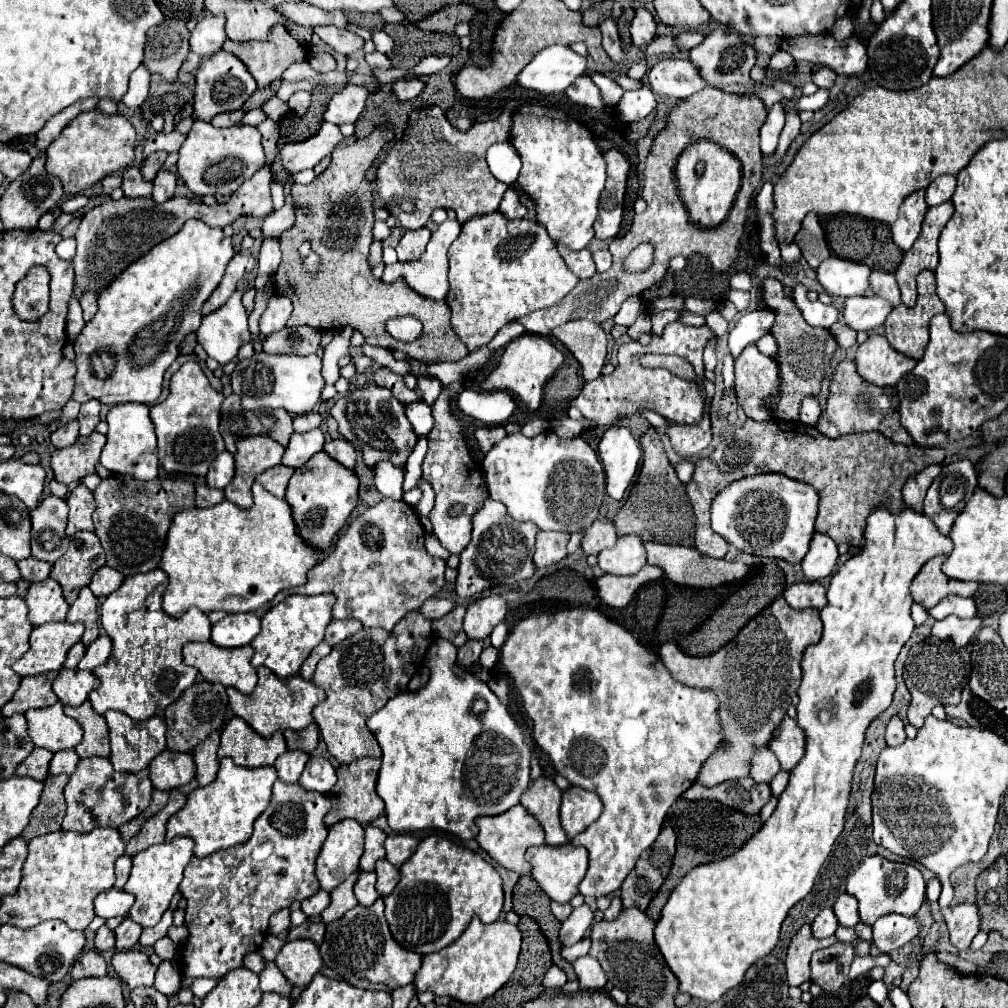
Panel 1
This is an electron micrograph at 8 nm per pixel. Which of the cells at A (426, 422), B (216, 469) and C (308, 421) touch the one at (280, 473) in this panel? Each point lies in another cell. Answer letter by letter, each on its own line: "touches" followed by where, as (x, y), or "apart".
A: apart
B: apart
C: apart

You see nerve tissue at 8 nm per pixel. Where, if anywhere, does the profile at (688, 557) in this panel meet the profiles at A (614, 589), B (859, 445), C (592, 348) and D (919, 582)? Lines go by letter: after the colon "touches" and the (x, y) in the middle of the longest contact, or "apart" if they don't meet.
A: touches (658, 567)
B: touches (706, 555)
C: apart
D: apart

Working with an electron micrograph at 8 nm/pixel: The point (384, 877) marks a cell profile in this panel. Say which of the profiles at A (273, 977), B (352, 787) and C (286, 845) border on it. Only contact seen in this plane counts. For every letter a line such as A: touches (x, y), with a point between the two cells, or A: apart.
A: apart
B: apart
C: apart

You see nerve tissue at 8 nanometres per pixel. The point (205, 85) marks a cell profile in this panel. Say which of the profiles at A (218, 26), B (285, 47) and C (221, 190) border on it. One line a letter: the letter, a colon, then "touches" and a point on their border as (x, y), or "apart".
A: touches (212, 54)
B: touches (242, 63)
C: touches (202, 120)

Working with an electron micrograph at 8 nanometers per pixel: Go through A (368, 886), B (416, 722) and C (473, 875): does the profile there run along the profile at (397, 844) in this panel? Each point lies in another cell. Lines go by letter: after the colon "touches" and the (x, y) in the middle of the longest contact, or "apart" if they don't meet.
A: apart
B: touches (404, 832)
C: touches (411, 855)

